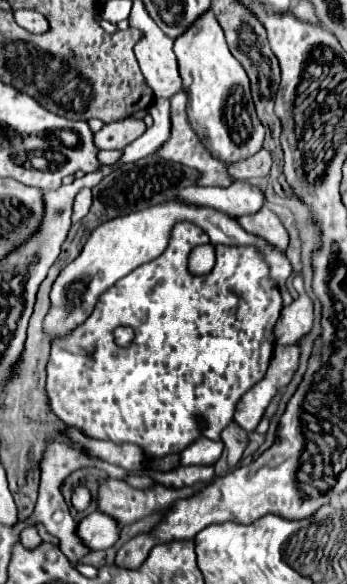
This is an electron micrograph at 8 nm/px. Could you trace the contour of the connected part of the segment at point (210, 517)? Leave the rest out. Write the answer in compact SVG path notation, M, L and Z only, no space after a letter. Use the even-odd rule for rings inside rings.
M317 340L313 356L309 360L309 370L301 382L301 386L297 388L297 392L293 394L293 398L287 404L285 414L281 416L279 428L277 428L277 440L275 444L265 450L257 460L253 460L249 466L241 466L233 472L229 472L223 478L213 480L205 490L201 490L199 494L193 494L191 498L179 500L173 504L171 512L165 516L165 520L147 536L135 536L133 540L129 540L119 552L117 552L117 564L123 568L139 568L145 558L149 555L149 550L155 544L161 542L173 542L173 540L187 540L187 538L195 538L197 532L201 532L205 526L211 524L219 524L219 522L237 522L237 524L251 524L255 520L259 520L265 514L275 514L281 516L285 520L303 520L313 516L319 508L321 508L321 500L313 498L309 494L299 492L297 488L297 470L299 470L299 458L303 452L303 432L301 432L301 404L305 394L309 392L315 372L319 368L323 368L329 360L329 348L323 344L323 340Z

